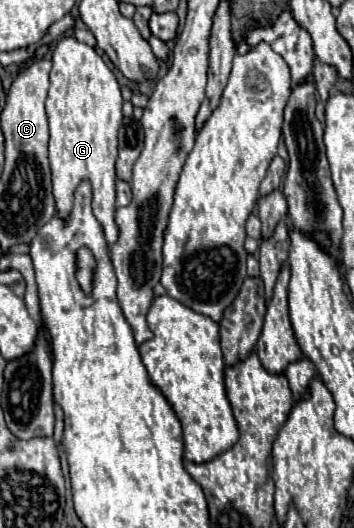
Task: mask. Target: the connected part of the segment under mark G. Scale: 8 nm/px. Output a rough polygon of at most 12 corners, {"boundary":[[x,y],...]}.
{"boundary":[[75,36],[51,52],[49,162],[57,214],[77,184],[109,244],[123,98]]}

